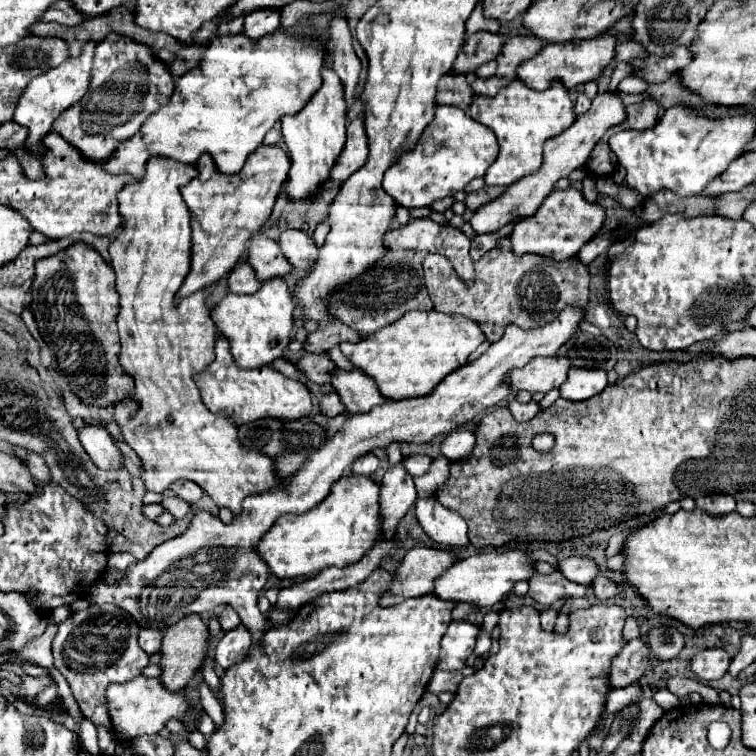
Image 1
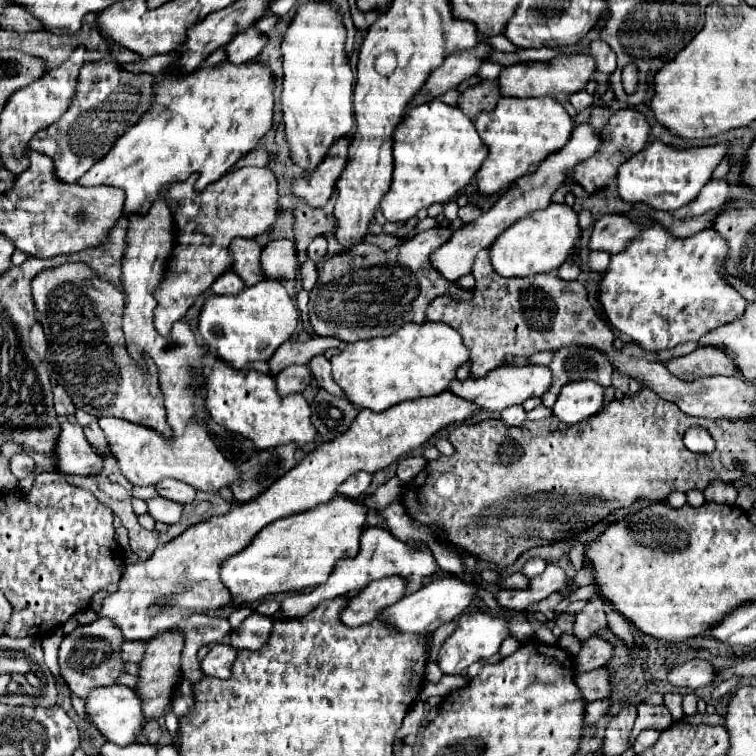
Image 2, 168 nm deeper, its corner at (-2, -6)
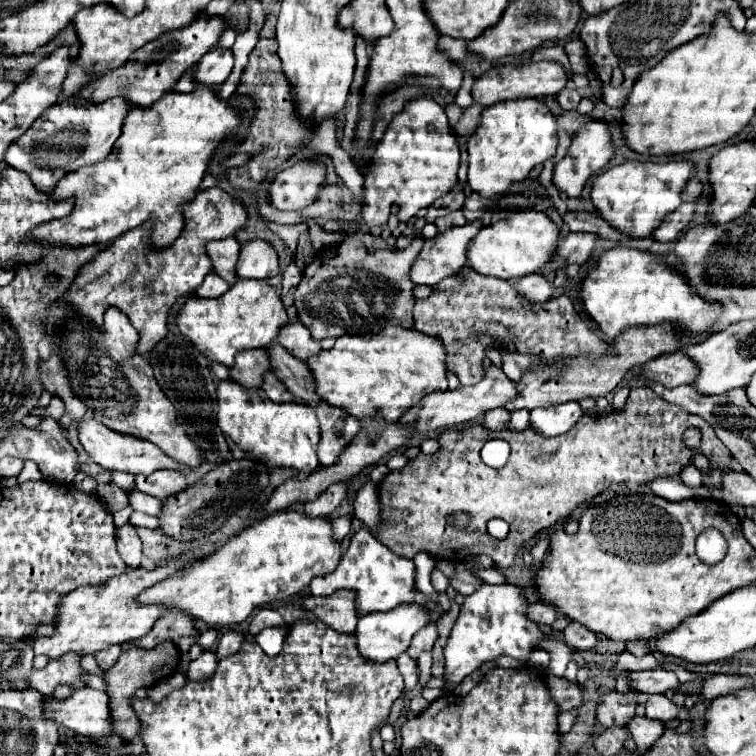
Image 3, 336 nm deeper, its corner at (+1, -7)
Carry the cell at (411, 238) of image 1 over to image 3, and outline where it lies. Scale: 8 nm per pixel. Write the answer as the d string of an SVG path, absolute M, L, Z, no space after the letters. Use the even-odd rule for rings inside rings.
M416 235L412 243L406 249L376 249L368 251L364 243L356 237L350 237L342 241L338 247L332 247L324 253L318 253L312 263L304 269L302 281L294 293L294 305L298 307L298 319L304 327L310 329L312 337L316 341L328 339L328 337L342 337L342 335L366 335L366 333L378 333L380 329L388 325L398 325L398 327L412 327L412 305L416 303L414 297L414 287L412 279L408 277L408 269L412 267L414 257L420 253L424 247L424 237Z

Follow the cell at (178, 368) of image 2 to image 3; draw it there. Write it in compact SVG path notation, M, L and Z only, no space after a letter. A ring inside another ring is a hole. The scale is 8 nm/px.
M92 417L80 421L78 431L80 431L80 443L90 453L92 461L98 463L100 467L104 467L106 471L150 475L150 473L160 471L160 469L172 469L172 471L180 471L180 473L190 473L190 469L186 465L180 465L178 461L172 461L168 455L158 455L156 445L152 445L150 441L140 441L138 437L116 433L116 431L108 429L106 425L102 425L100 421L92 419Z

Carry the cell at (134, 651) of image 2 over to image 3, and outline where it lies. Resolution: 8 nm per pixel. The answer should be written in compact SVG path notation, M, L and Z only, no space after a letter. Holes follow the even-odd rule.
M112 645L110 649L104 649L104 651L96 653L94 657L96 657L96 661L98 661L98 665L100 665L102 669L110 669L110 667L118 661L118 657L120 657L122 651L124 651L122 645Z

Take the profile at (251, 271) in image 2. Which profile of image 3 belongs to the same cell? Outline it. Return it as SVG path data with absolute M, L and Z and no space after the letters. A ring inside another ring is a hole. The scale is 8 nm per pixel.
M228 237L222 241L210 241L206 251L214 263L214 271L230 285L236 283L238 277L236 277L234 267L236 267L238 255L240 255L240 243L234 237Z

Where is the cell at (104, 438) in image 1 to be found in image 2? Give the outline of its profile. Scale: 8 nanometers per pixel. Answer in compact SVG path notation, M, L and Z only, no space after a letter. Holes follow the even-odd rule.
M61 420L61 432L55 442L55 470L67 476L73 474L99 474L101 472L101 460L95 448L87 444L87 438L83 436L83 428L79 424L71 424L67 420Z

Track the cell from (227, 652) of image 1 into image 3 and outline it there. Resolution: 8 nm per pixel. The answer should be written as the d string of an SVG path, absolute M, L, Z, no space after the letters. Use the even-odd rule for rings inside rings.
M204 651L196 661L190 663L188 667L188 679L194 681L206 681L208 677L212 677L212 673L216 673L216 665L218 665L218 657L214 651Z

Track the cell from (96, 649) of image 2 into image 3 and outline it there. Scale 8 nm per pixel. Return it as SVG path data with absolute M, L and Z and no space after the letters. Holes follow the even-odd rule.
M68 653L68 657L58 657L56 661L50 661L46 669L34 669L28 679L30 689L40 691L42 695L52 695L58 685L70 685L74 689L86 687L88 671L80 665L80 659L80 653Z

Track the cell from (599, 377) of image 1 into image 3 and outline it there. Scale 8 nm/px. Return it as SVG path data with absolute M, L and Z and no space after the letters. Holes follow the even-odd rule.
M566 401L560 405L550 405L550 407L540 407L530 411L530 427L542 433L544 437L554 437L568 433L572 425L584 415L582 407L578 401Z

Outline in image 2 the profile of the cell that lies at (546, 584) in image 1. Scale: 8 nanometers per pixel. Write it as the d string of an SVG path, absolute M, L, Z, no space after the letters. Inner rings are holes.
M511 574L511 576L505 576L497 582L499 588L527 588L527 578L523 574Z

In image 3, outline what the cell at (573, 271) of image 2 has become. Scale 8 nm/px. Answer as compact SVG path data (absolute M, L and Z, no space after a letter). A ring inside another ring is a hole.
M532 273L518 279L516 287L520 291L520 297L530 303L542 303L554 295L554 283L542 273Z

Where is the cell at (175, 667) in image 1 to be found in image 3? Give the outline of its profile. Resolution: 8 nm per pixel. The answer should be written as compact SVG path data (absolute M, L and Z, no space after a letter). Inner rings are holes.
M158 645L156 649L140 649L140 647L130 647L120 655L114 667L110 667L106 681L108 681L108 695L110 695L110 705L112 705L112 717L114 717L114 733L118 733L124 741L132 741L140 733L140 719L136 717L136 711L132 709L132 697L138 689L150 689L156 681L172 675L178 663L178 649L170 649Z

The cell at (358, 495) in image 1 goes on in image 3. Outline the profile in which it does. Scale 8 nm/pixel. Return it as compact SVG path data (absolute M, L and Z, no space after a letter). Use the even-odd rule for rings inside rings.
M292 509L280 511L232 535L220 549L192 567L146 589L140 601L164 603L180 609L194 619L202 619L208 627L228 627L232 623L242 623L264 603L304 591L312 577L334 571L340 559L342 543L334 539L330 517L308 517Z

